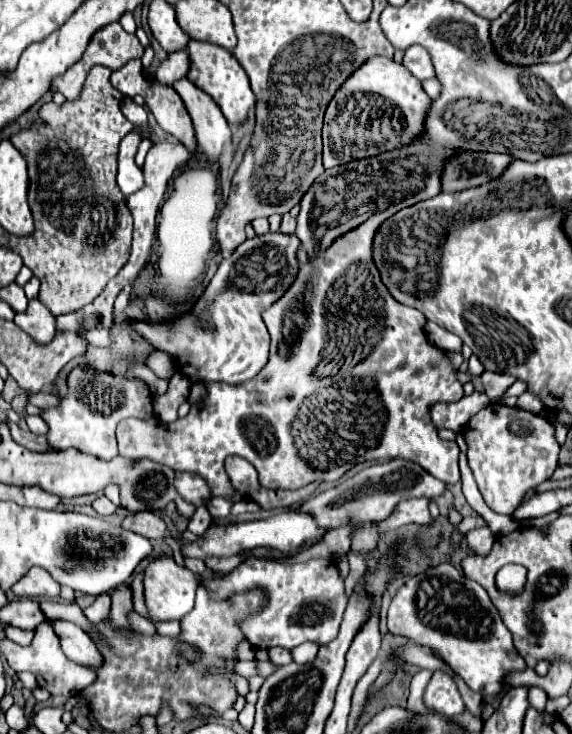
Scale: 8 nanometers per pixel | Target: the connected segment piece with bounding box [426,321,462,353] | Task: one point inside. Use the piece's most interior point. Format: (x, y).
(438, 335)

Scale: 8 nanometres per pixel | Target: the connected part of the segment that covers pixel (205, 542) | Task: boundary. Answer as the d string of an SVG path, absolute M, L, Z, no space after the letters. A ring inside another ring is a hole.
M282 511L272 515L266 521L250 521L250 523L240 523L240 525L230 525L230 527L216 527L212 525L200 541L186 541L182 545L182 555L188 557L208 557L208 555L236 555L240 549L254 549L254 547L274 547L278 551L294 553L306 539L312 537L324 537L326 531L318 529L314 517L306 513L294 513L294 511Z

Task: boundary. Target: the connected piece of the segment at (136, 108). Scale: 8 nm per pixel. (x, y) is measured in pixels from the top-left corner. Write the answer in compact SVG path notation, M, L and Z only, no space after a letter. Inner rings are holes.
M124 99L122 101L122 115L124 115L128 121L132 121L134 125L138 125L138 127L146 125L146 121L148 121L146 109L144 109L142 105L136 105L132 99Z

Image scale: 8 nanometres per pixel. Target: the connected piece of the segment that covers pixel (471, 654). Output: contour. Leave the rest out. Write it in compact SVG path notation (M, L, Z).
M448 563L412 575L398 589L388 609L388 631L428 647L482 697L500 695L502 677L526 667L488 593Z

